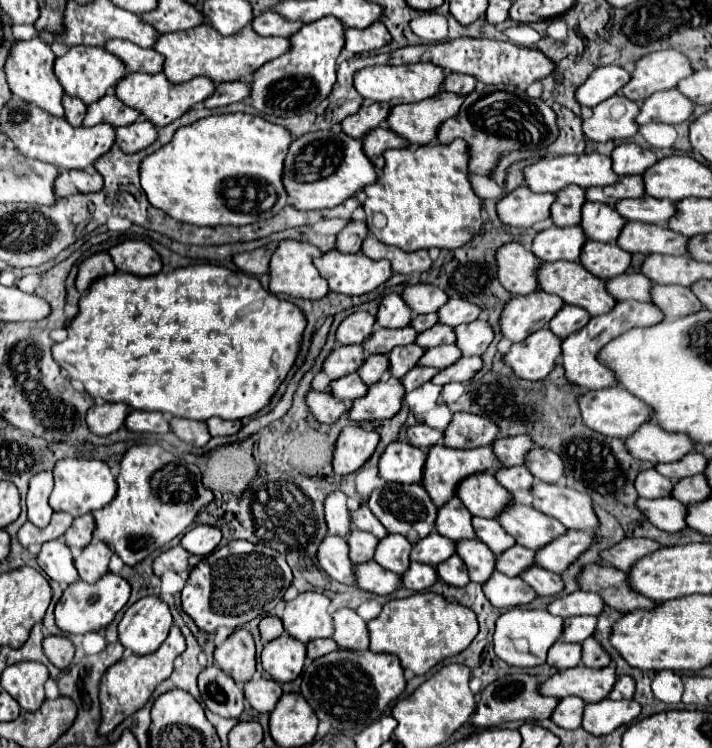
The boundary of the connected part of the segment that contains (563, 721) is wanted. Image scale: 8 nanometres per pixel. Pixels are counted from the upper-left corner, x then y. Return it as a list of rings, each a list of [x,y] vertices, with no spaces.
[[[569,696],[569,698],[563,698],[557,708],[553,710],[551,714],[551,720],[565,728],[565,730],[575,730],[581,726],[581,716],[583,716],[583,706],[585,702],[581,698],[575,698],[575,696]]]

